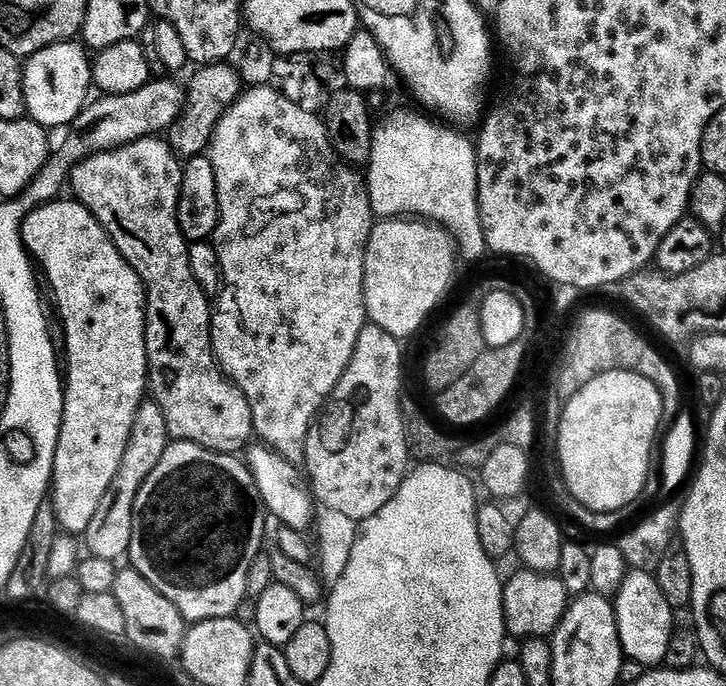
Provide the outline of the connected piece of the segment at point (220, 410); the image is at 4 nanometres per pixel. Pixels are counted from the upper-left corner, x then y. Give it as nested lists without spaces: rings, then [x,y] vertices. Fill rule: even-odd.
[[[156,136],[142,137],[121,148],[95,153],[81,161],[72,169],[70,192],[72,190],[71,195],[91,210],[96,221],[106,230],[106,234],[122,254],[122,258],[126,258],[128,265],[139,274],[144,284],[146,289],[144,337],[148,355],[148,386],[151,399],[162,410],[162,418],[166,418],[169,437],[176,442],[197,444],[211,452],[240,454],[249,447],[254,436],[252,415],[250,408],[246,408],[250,406],[250,402],[246,402],[243,394],[238,394],[238,390],[232,390],[231,384],[230,396],[226,398],[226,402],[222,402],[220,406],[214,404],[214,406],[198,408],[196,404],[188,402],[188,398],[176,396],[176,404],[170,402],[172,390],[170,386],[164,384],[164,369],[167,362],[176,362],[178,358],[192,358],[192,354],[206,352],[206,332],[212,329],[214,315],[214,309],[208,305],[211,304],[210,297],[202,290],[202,286],[198,286],[190,270],[189,241],[185,240],[178,226],[178,194],[182,186],[183,173],[181,157],[173,151],[167,139]]]

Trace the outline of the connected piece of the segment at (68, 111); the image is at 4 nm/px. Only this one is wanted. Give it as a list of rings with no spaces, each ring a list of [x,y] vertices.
[[[64,41],[31,56],[25,63],[24,93],[29,119],[49,130],[71,125],[87,103],[91,83],[91,61],[87,49],[77,41]]]

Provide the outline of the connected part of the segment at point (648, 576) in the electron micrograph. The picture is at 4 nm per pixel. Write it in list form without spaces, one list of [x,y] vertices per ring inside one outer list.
[[[629,571],[622,582],[620,591],[614,597],[616,625],[620,635],[620,645],[629,660],[637,660],[645,666],[660,666],[665,663],[672,648],[672,616],[674,610],[670,602],[658,590],[658,582],[651,572]]]

